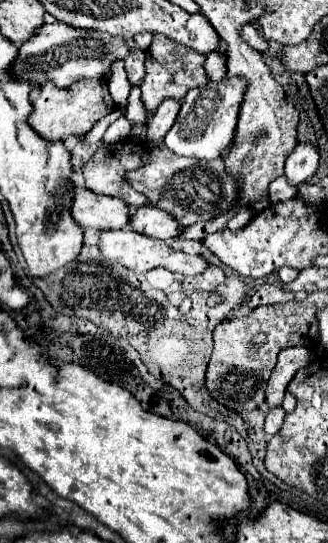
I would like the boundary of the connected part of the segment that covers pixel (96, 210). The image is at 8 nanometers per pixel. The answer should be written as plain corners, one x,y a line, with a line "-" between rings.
74,187
72,217
80,227
92,229
124,229
130,223
128,205
122,199
90,193
88,189

